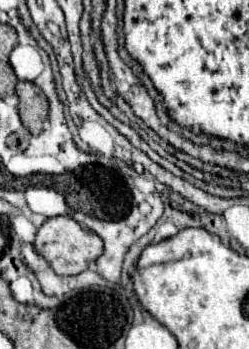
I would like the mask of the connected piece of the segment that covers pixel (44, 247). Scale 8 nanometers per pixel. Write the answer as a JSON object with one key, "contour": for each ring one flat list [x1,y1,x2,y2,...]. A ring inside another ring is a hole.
{"contour":[[62,214,62,216,54,216,48,218,36,234,36,250,52,264,52,268,56,270,56,274,62,276,72,276,72,274,80,274,86,268,90,268,96,258,104,252,104,242,98,234,92,234,92,230,84,230,84,226,80,226,72,216]]}

